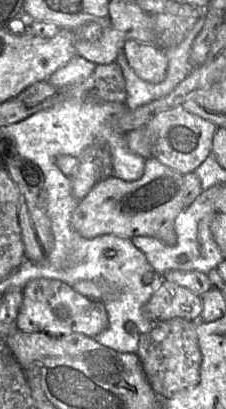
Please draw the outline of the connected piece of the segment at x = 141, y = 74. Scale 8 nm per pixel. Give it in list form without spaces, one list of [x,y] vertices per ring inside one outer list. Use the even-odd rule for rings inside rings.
[[[130,39],[125,42],[122,52],[130,68],[141,80],[158,84],[165,79],[168,60],[164,49]]]

